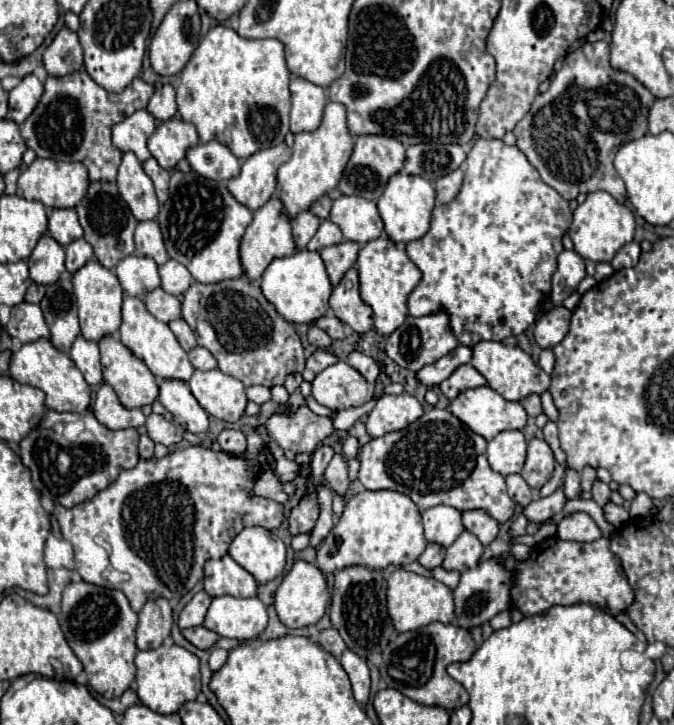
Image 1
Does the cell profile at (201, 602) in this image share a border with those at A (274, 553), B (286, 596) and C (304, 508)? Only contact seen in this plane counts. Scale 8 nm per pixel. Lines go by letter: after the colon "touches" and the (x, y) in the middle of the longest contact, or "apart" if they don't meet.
A: apart
B: apart
C: apart

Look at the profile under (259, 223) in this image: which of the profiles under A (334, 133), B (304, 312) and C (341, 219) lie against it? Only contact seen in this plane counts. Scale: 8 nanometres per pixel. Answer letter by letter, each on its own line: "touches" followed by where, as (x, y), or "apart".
A: touches (284, 206)
B: touches (273, 259)
C: apart

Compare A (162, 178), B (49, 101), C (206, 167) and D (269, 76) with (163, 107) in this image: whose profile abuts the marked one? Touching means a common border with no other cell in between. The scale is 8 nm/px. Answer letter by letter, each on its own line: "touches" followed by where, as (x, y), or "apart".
A: apart
B: touches (150, 98)
C: apart
D: touches (175, 101)

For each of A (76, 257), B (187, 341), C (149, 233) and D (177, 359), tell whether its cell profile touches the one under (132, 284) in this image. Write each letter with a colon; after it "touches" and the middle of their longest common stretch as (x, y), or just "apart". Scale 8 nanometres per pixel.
A: apart
B: apart
C: touches (148, 257)
D: touches (134, 296)

